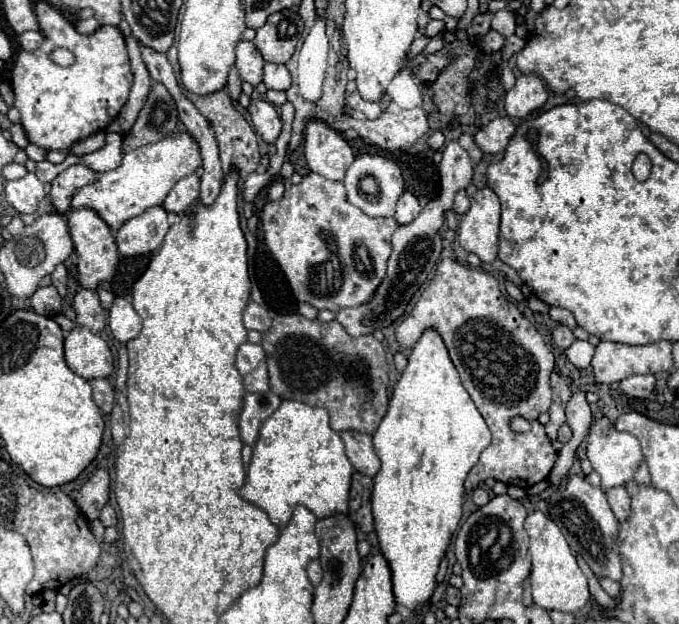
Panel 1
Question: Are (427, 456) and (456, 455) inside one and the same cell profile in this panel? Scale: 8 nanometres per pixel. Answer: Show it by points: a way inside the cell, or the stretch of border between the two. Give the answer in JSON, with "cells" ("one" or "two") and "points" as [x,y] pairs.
{"cells":"one","points":[[442,452]]}

